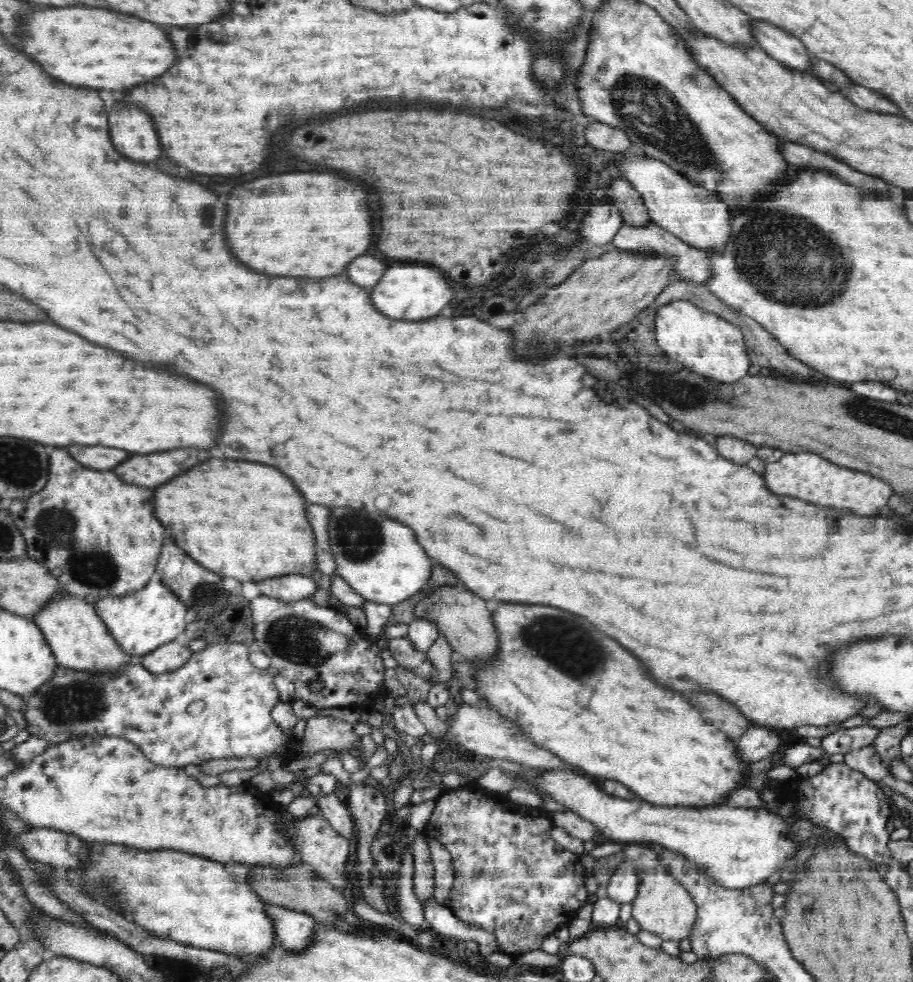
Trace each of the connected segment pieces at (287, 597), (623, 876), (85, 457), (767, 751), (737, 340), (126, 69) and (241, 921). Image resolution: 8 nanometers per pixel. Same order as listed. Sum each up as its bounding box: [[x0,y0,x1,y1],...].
[[255,574,318,602],[607,861,639,904],[68,446,130,470],[740,726,787,762],[655,300,752,383],[20,8,174,90],[77,843,275,956]]

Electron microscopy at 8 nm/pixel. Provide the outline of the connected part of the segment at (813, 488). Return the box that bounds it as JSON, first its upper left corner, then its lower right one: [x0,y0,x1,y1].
[764,454,894,516]

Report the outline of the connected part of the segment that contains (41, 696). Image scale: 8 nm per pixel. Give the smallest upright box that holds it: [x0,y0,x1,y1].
[22,642,293,767]

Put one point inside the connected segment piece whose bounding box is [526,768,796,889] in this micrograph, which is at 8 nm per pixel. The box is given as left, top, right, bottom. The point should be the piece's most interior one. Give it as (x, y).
(737, 847)

